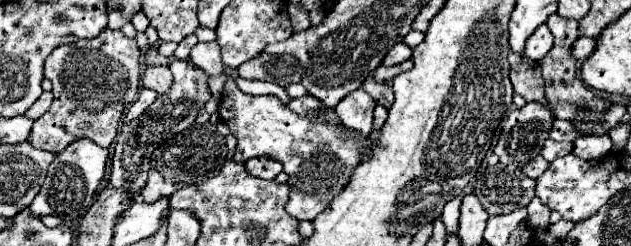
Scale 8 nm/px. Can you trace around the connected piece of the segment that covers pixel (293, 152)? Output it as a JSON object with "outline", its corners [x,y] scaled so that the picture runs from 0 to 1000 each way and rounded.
{"outline":[[[368,317],[358,325],[355,341],[355,382],[345,431],[345,463],[352,496],[365,520],[365,537],[374,553],[374,618],[368,634],[371,659],[390,659],[393,642],[403,634],[425,634],[431,650],[447,659],[450,699],[460,715],[456,756],[460,756],[460,813],[453,829],[453,862],[469,886],[469,894],[498,894],[507,862],[523,846],[523,813],[536,797],[555,740],[555,715],[561,683],[571,667],[571,650],[593,634],[593,577],[583,553],[574,553],[574,537],[558,537],[552,520],[542,520],[532,455],[526,439],[507,439],[498,455],[498,472],[472,472],[463,455],[453,423],[444,415],[437,390],[396,390],[387,382]]]}

